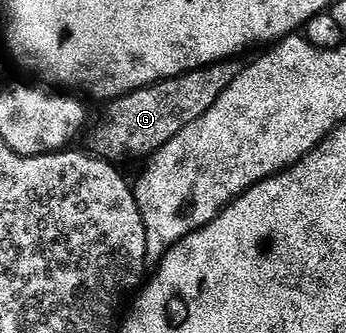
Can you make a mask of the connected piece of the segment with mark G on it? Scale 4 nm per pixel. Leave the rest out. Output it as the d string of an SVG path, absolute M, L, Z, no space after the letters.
M235 60L214 62L212 66L166 78L126 94L124 98L114 99L103 119L90 127L86 149L112 164L123 164L126 158L143 160L156 154L165 143L173 140L173 136L177 136L177 132L181 132L181 128L189 128L193 120L201 120L201 116L217 104L217 96L221 96L221 92L225 92L239 75L241 66L237 63Z

